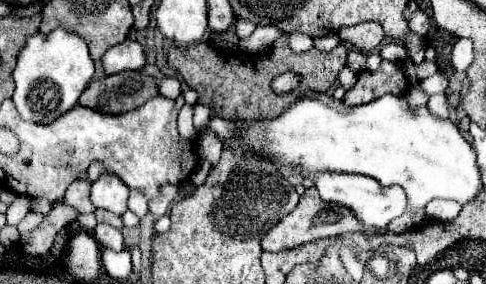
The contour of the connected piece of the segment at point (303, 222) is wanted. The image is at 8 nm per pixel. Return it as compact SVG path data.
M307 188L305 194L301 196L297 208L293 212L289 212L287 216L283 216L279 220L277 226L273 226L261 240L263 250L267 252L281 252L281 250L289 250L313 240L321 240L321 238L331 238L331 236L339 236L345 232L375 232L375 228L371 226L363 226L361 222L357 222L349 210L345 210L343 206L331 204L331 202L323 202L319 192L315 188Z

